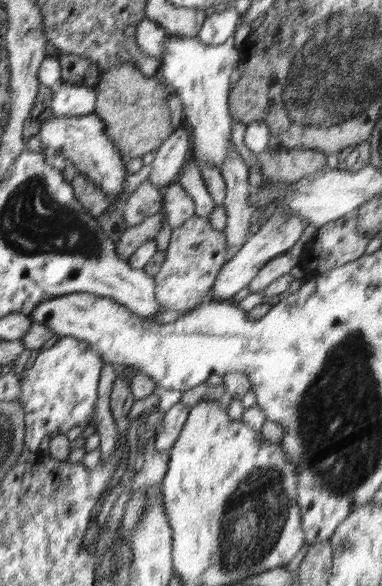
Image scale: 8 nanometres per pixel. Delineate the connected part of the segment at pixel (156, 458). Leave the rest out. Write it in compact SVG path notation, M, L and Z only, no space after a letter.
M150 438L145 446L145 462L140 472L136 473L131 480L131 492L146 489L150 485L160 485L166 475L170 451L163 450L158 452L154 448L154 438Z

